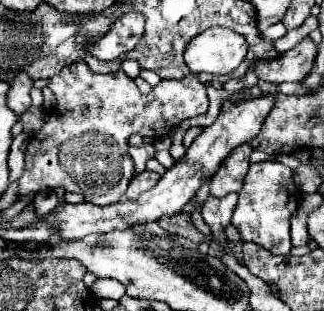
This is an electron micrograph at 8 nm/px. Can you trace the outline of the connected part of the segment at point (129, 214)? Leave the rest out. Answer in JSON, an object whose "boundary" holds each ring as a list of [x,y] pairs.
{"boundary":[[[262,93],[260,97],[242,101],[242,103],[222,103],[218,119],[204,127],[202,135],[194,139],[194,143],[186,149],[186,157],[176,163],[172,169],[164,173],[164,177],[150,189],[144,191],[136,201],[120,199],[118,203],[98,207],[94,203],[80,203],[80,205],[64,205],[56,207],[54,213],[50,213],[46,219],[50,223],[56,223],[60,237],[64,239],[80,239],[90,233],[108,233],[114,229],[126,229],[136,223],[148,223],[158,221],[160,217],[170,217],[180,213],[180,209],[190,201],[190,197],[200,189],[202,181],[206,177],[212,177],[214,171],[220,167],[220,163],[226,159],[226,155],[238,147],[240,143],[252,141],[258,131],[262,129],[262,123],[266,115],[270,113],[270,107],[274,105],[274,93]]]}

